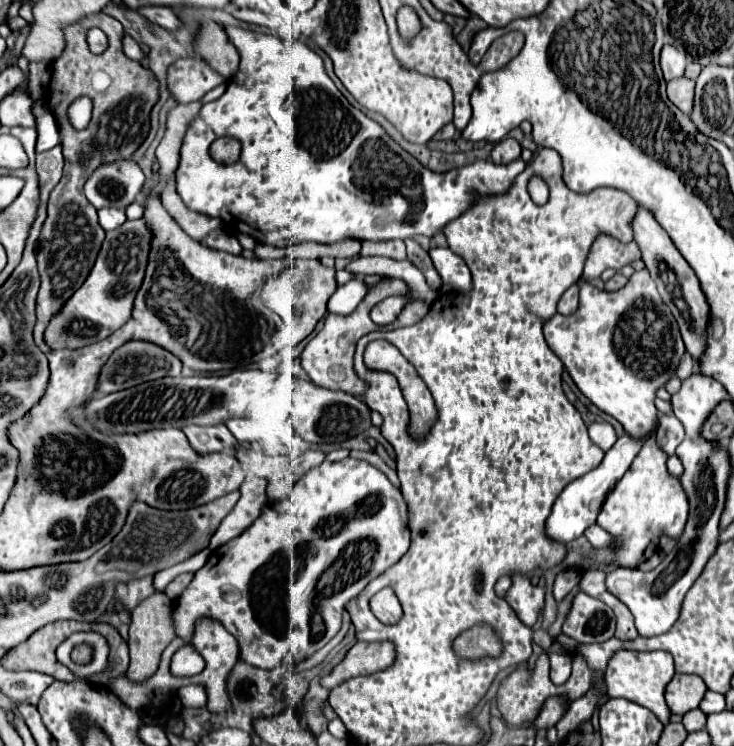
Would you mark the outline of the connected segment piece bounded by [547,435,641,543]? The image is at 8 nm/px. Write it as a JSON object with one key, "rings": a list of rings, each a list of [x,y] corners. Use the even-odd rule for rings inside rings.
{"rings":[[[623,435],[605,453],[605,459],[603,459],[603,463],[599,467],[595,467],[593,471],[589,471],[583,477],[575,479],[573,483],[569,483],[563,489],[563,493],[559,495],[559,499],[555,501],[551,517],[547,519],[547,535],[551,539],[555,539],[555,541],[569,543],[569,541],[581,537],[591,525],[595,525],[599,509],[603,507],[603,501],[607,499],[607,495],[611,493],[611,489],[621,481],[623,473],[629,469],[631,461],[635,459],[635,455],[637,455],[639,449],[641,449],[641,441],[635,441],[635,439],[627,437],[627,435]]]}

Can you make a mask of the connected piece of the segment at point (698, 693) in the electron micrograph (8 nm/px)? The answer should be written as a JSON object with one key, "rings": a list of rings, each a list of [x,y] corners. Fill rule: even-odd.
{"rings":[[[675,675],[667,685],[665,699],[675,715],[685,715],[691,709],[697,709],[707,693],[707,685],[701,677],[695,675]]]}

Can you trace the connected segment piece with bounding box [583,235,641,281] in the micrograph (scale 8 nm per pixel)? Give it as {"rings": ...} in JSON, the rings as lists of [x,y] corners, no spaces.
{"rings":[[[601,235],[601,237],[597,237],[597,243],[591,247],[591,253],[589,253],[587,263],[585,263],[583,279],[585,281],[597,279],[609,267],[619,271],[623,265],[627,265],[639,257],[641,257],[641,251],[639,251],[635,241],[619,243],[613,237]]]}

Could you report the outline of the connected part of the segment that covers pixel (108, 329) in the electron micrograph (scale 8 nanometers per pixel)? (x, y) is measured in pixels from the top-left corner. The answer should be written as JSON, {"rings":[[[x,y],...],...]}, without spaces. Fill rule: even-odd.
{"rings":[[[145,219],[125,221],[119,229],[107,231],[103,247],[97,255],[97,261],[79,291],[65,303],[65,309],[55,315],[47,327],[47,345],[57,349],[57,343],[73,341],[73,331],[77,335],[77,347],[85,347],[109,337],[123,323],[129,321],[133,299],[143,283],[149,249],[153,241],[153,231]]]}

